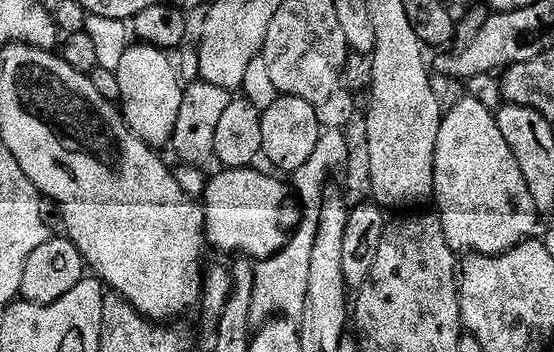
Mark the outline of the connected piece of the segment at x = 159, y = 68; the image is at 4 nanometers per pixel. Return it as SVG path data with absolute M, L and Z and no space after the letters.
M137 42L129 45L119 66L115 68L124 120L130 130L153 149L163 148L163 143L171 144L185 90L176 76L175 65L168 58L169 52Z

